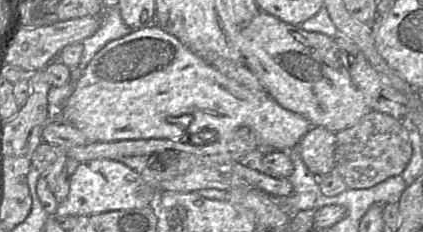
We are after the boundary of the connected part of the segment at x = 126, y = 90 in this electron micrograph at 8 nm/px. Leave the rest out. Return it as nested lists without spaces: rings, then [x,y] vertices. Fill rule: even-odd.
[[[156,24],[149,25],[130,34],[106,44],[88,63],[79,79],[74,84],[74,91],[60,108],[61,118],[76,129],[80,130],[93,142],[113,142],[122,140],[169,139],[187,140],[191,135],[201,133],[203,130],[217,132],[218,140],[227,140],[240,127],[251,128],[260,141],[260,146],[268,147],[273,151],[289,152],[314,126],[304,117],[281,107],[265,90],[256,91],[247,89],[235,80],[228,78],[212,65],[195,55],[178,38],[172,36]]]

